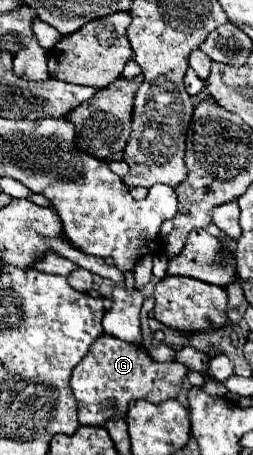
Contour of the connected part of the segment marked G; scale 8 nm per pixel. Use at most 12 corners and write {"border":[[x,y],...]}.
{"border":[[101,335],[71,375],[79,423],[175,399],[189,369]]}

